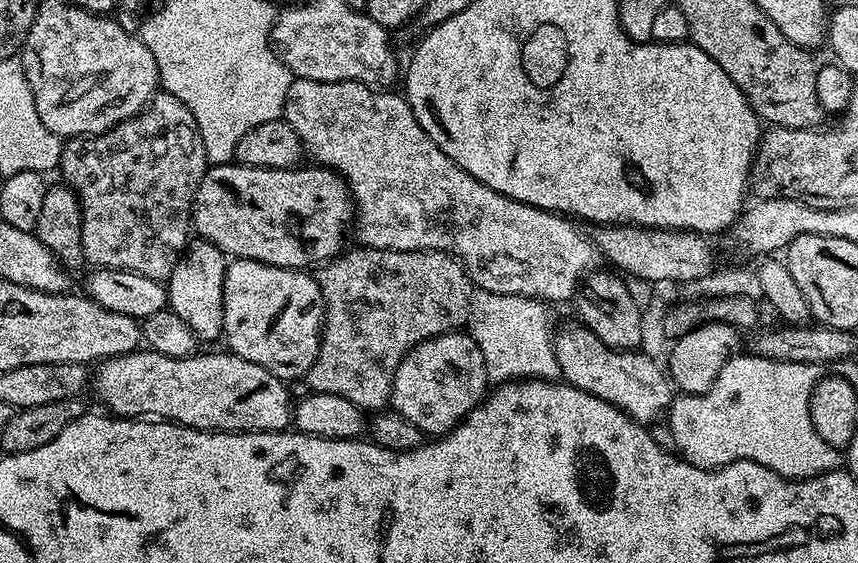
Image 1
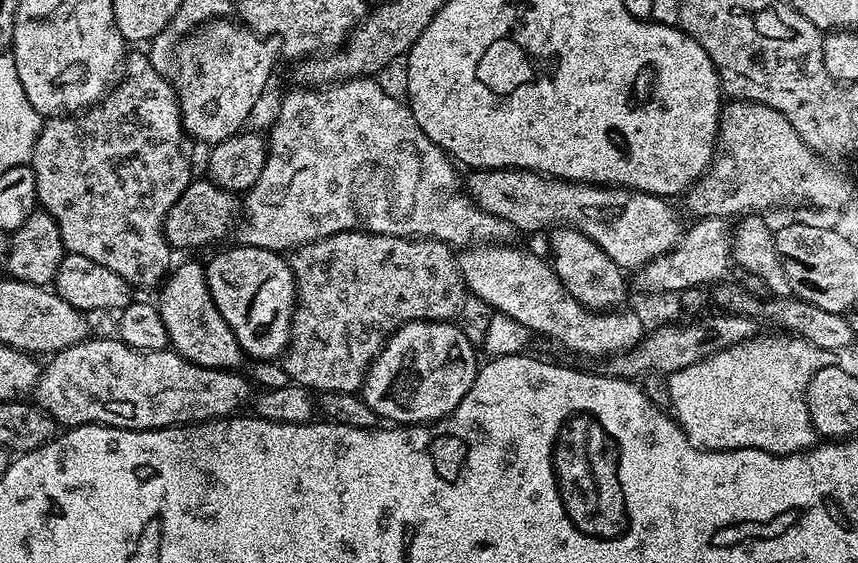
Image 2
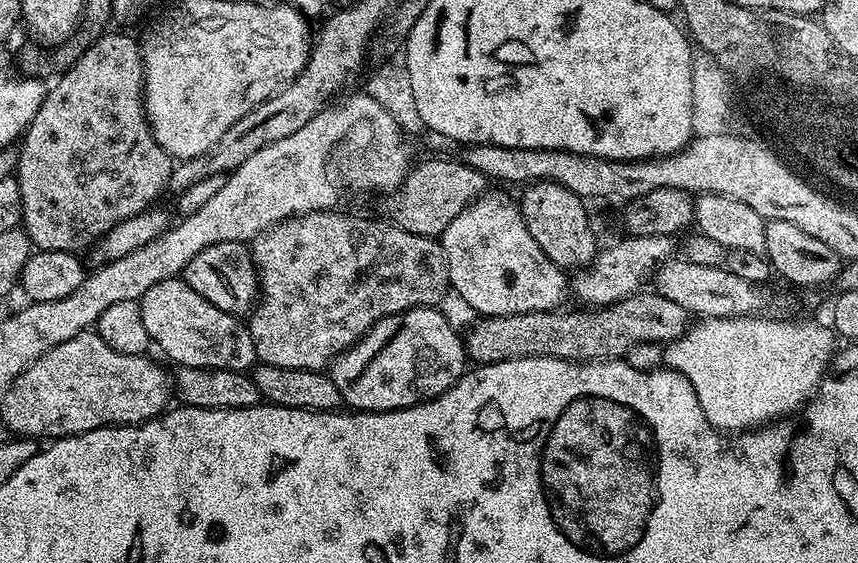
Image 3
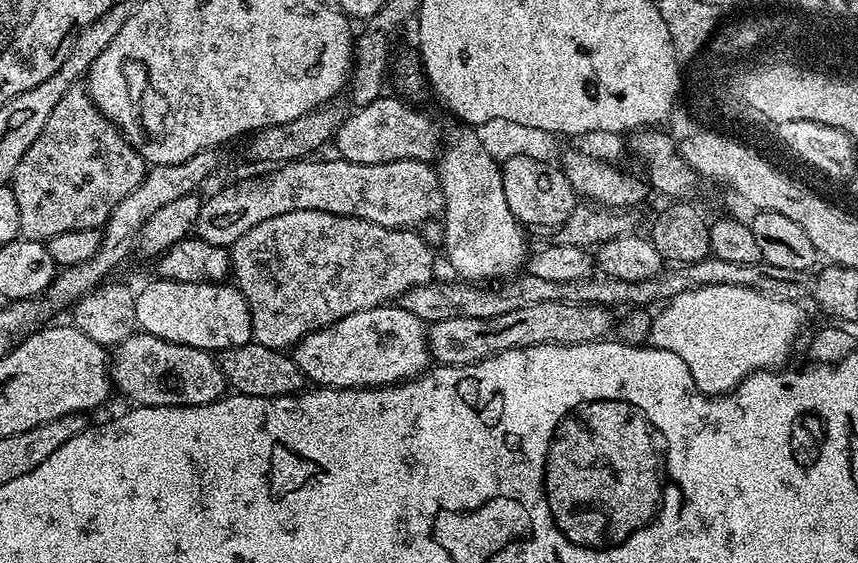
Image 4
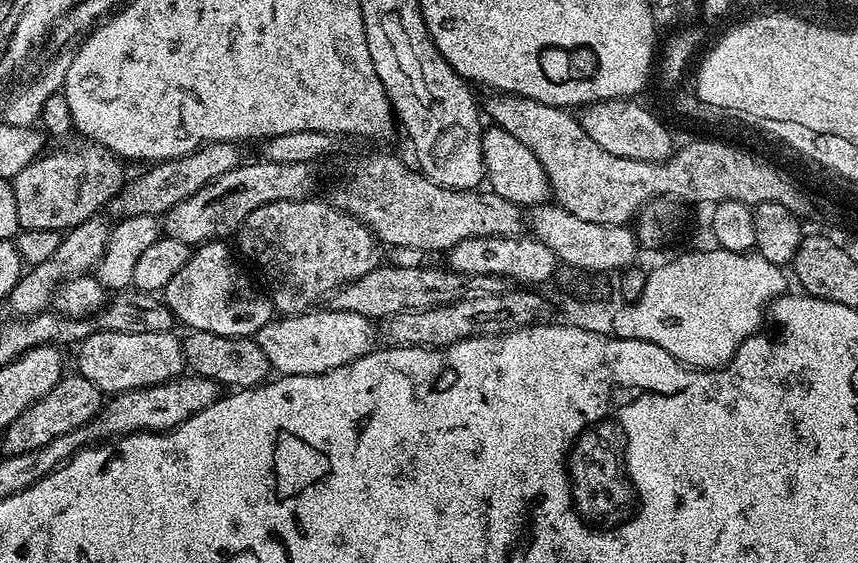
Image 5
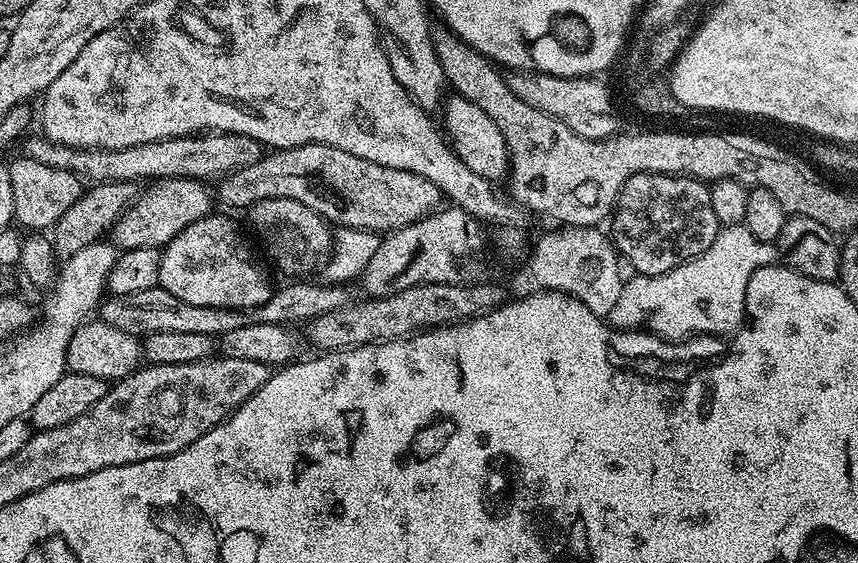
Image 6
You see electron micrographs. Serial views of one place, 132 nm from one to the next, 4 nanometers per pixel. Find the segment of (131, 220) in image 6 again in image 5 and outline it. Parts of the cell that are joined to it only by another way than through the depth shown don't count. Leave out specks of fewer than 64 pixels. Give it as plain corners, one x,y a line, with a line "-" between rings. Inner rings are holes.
269,160
259,163
241,163
240,167
222,174
222,178
202,186
196,194
190,194
186,202
178,202
178,206
162,217
163,235
178,238
178,242
189,246
207,244
209,240
224,240
239,232
242,222
246,222
258,206
283,200
303,200
313,195
313,169
309,165
274,164

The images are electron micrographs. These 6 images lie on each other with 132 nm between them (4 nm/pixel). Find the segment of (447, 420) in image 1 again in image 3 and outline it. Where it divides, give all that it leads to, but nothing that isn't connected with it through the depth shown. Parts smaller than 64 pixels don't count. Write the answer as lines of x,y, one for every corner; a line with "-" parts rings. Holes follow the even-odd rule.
436,306
411,308
382,318
330,365
334,386
349,409
393,412
441,396
466,371
466,344

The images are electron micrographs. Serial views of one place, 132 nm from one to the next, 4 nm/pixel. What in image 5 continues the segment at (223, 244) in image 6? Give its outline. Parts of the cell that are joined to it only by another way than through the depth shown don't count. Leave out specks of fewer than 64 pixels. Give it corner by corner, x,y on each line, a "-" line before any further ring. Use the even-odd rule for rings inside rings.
209,240
207,244
199,245
189,255
186,266
170,278
162,299
173,317
185,324
185,329
223,336
255,337
256,332
274,318
272,301
259,287
252,288
240,269
241,261
234,252
232,257
226,245
224,240

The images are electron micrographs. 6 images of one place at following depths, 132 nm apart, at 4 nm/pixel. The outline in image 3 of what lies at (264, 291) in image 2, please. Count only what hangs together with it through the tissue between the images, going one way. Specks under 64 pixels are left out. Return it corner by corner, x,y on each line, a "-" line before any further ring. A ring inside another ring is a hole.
239,240
206,246
206,250
190,258
190,262
184,268
182,278
190,286
190,290
198,290
198,294
202,294
206,302
218,306
218,310
244,314
255,305
258,299
256,263
252,261
249,245

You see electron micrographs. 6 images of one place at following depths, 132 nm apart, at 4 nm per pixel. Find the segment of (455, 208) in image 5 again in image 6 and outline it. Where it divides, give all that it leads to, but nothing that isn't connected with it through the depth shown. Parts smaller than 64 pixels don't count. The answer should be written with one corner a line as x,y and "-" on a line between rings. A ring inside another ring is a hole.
303,144
269,151
254,166
228,173
219,184
219,203
221,200
232,208
247,210
266,198
294,198
294,202
310,206
310,210
317,212
329,225
377,234
410,226
431,216
442,204
442,193
434,182
413,172
378,166
366,162
366,158
354,158
354,154
346,150
325,144

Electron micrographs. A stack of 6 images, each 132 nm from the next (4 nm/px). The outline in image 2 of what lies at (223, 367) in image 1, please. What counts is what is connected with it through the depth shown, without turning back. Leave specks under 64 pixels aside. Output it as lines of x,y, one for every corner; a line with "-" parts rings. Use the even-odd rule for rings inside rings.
85,338
82,342
78,342
69,348
63,348
61,352
55,353
51,357
52,360
49,364
43,365
40,373
40,380
36,383
34,389
35,403
40,407
43,412
49,412
57,425
67,426
68,428
77,428
79,424
105,424
111,428
129,428
135,432
145,432
151,428
175,428
185,424
203,424
206,420
219,420
225,416
231,416
240,408
244,403
249,403
250,392
248,396
249,381
239,375
241,374
236,370
229,370
226,368
203,368
194,362
190,362
187,358
180,355
175,350
165,350
163,352
143,352
137,348
132,348
129,344
123,344
119,338
112,338
112,340
92,340
93,338

